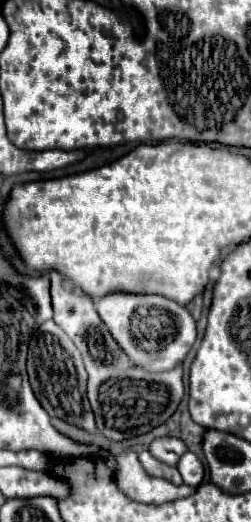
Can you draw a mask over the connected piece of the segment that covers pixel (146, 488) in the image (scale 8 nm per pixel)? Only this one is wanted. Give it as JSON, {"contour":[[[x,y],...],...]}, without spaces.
{"contour":[[[122,452],[116,456],[118,464],[118,488],[132,500],[142,504],[164,504],[176,498],[186,498],[195,491],[185,484],[176,486],[163,478],[148,475],[135,452]]]}

